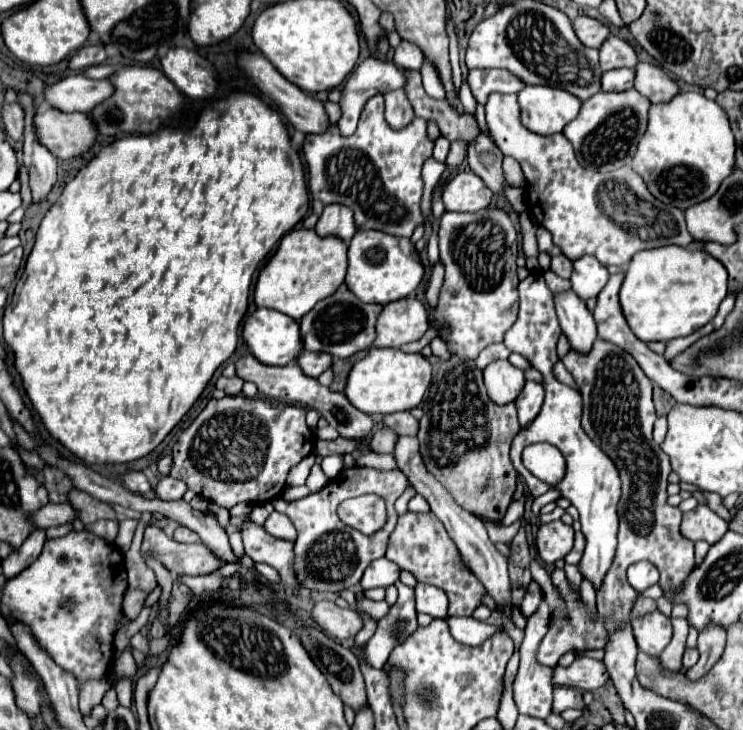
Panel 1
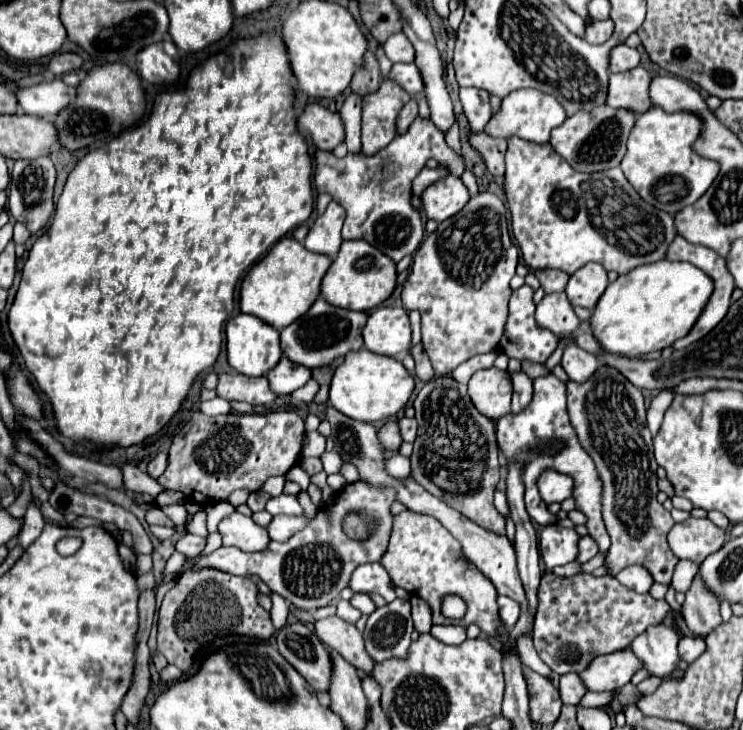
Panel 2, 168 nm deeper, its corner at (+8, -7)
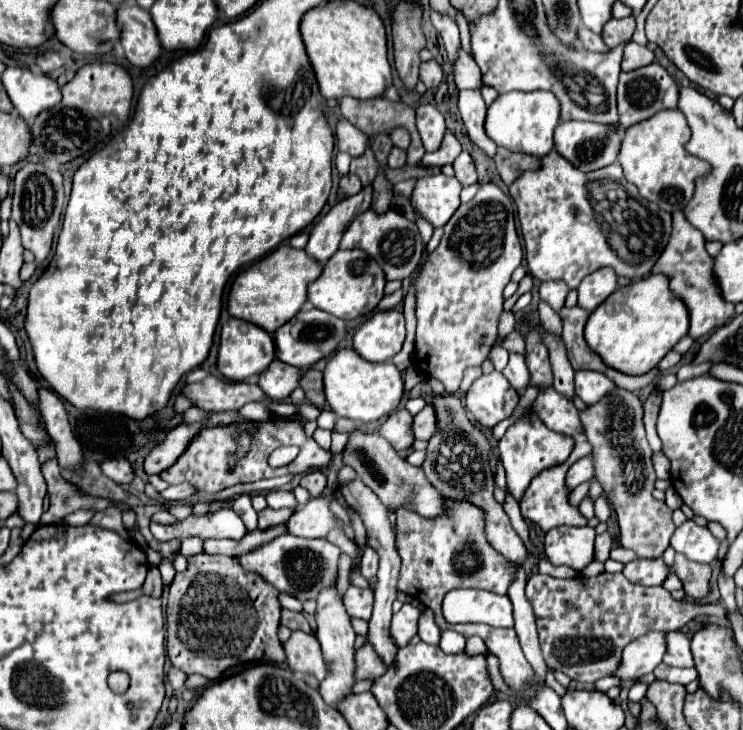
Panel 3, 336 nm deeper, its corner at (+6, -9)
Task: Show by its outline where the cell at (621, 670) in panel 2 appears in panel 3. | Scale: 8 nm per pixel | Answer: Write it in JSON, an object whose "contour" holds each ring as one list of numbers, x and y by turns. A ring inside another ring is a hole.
{"contour":[[648,632,636,642,628,644,622,654,618,678,640,678,652,672,666,654,666,634,668,632]]}

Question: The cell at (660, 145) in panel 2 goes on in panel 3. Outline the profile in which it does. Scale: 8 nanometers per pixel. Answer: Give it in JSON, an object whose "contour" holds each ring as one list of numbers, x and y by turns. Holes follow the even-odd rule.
{"contour":[[662,110,652,118,626,128,618,162,624,168,624,178,638,188,638,192,658,204,666,212,686,208,692,198,694,178,710,170,708,162,686,152,684,144,690,140,690,126,680,110]]}

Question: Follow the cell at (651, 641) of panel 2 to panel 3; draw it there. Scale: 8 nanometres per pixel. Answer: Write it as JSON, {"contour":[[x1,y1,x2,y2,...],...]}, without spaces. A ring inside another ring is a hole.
{"contour":[[670,632,668,634,668,650,664,654,664,664,680,666,680,668,692,668,694,666,694,658,690,652,690,640,682,632]]}

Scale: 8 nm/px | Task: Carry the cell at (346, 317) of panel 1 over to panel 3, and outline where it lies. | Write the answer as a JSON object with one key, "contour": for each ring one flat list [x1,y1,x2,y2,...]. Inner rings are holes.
{"contour":[[310,310,296,314,288,324,278,328,274,332,274,344,276,344,276,358,284,364,302,368,316,364,318,360,330,356,338,344,342,344,346,338,346,322,340,318,332,318,330,314,324,314,322,310]]}

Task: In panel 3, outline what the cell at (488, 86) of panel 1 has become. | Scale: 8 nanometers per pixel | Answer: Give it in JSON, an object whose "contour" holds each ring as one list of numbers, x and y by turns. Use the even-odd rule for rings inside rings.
{"contour":[[460,90,458,96,458,110,462,116,462,122,466,126,466,132,470,136,470,140,484,150,490,158,494,158,496,154,496,144,488,138,488,134,484,134,484,114,486,114,486,104,480,96,480,90]]}

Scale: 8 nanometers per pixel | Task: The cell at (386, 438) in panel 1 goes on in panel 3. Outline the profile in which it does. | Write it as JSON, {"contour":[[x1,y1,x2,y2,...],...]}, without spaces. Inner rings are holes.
{"contour":[[398,408,382,424,380,436,388,438,388,442,394,446,396,452,406,452,406,450,410,450,410,446,414,442,412,420,414,420,414,416,406,408]]}

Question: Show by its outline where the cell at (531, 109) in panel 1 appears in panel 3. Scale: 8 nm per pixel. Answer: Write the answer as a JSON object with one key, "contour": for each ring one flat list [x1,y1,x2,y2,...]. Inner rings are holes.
{"contour":[[534,90,534,92,506,92,500,94,490,106,484,122,486,134,496,142,512,152,532,154,532,156,546,156,552,148,552,134,560,120,560,102,552,92]]}

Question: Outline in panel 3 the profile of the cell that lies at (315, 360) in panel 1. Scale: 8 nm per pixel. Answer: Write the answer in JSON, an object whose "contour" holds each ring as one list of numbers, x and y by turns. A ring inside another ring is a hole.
{"contour":[[272,360,272,364,258,378,258,386,274,402,286,400,290,392,298,386,298,382,300,382,300,370,280,360]]}

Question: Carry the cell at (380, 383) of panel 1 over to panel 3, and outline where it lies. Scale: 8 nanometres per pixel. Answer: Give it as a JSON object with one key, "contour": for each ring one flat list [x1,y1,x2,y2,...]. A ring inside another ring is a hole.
{"contour":[[346,346,334,352,324,368,324,392,328,406,336,416,366,424,380,420,400,404,404,394,404,380,402,372,392,362,370,364,362,360,350,346]]}

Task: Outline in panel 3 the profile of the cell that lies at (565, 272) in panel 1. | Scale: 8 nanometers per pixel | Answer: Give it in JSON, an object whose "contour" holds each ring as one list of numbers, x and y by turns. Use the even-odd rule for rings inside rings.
{"contour":[[542,282,540,284,540,300,546,302,554,312,560,312,568,294,568,286,564,282]]}

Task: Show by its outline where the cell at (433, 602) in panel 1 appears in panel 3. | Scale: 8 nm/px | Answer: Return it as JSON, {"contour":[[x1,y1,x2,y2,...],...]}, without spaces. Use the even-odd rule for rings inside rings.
{"contour":[[424,608,418,626,420,626,420,628,418,628,418,636,420,636,424,642,428,642,428,644,438,646,438,642,440,642,440,628,438,628,436,622,434,622,434,612,432,612,432,610]]}

